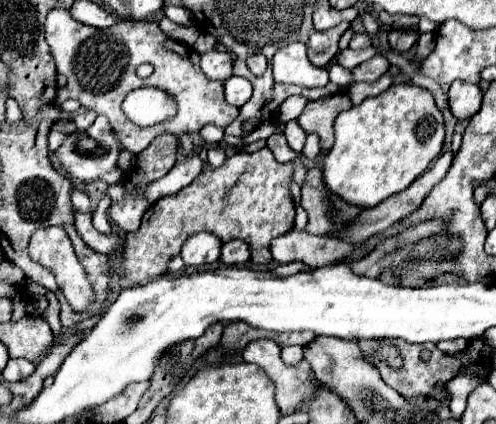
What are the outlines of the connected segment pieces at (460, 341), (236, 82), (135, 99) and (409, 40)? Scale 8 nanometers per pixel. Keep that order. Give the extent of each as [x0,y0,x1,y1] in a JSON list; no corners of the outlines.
[[437,338,469,354],[225,76,251,108],[123,88,175,126],[389,30,417,52]]

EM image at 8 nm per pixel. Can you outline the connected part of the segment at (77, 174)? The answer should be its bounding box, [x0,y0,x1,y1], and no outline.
[57,115,121,182]

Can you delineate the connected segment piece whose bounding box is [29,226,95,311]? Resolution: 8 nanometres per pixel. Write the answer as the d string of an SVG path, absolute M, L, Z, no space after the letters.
M59 226L39 228L31 236L29 256L33 261L47 266L55 274L55 278L59 282L59 288L63 290L64 296L74 310L83 311L95 304L95 290L91 288L91 282L87 280L87 272L83 272L83 266L79 264L79 258L75 256L71 240L69 240L69 236L63 228L59 228Z

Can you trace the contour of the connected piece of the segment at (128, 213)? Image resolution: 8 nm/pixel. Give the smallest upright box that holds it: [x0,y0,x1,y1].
[109,196,147,232]

